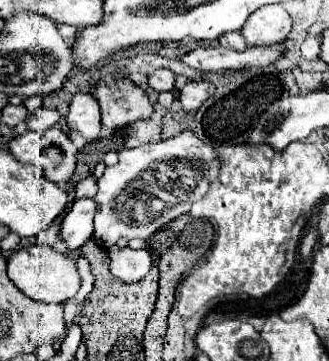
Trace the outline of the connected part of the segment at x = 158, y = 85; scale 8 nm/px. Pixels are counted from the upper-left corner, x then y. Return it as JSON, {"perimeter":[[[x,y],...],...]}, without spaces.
{"perimeter":[[[156,70],[150,76],[152,90],[172,90],[174,84],[176,84],[176,74],[172,70]]]}

